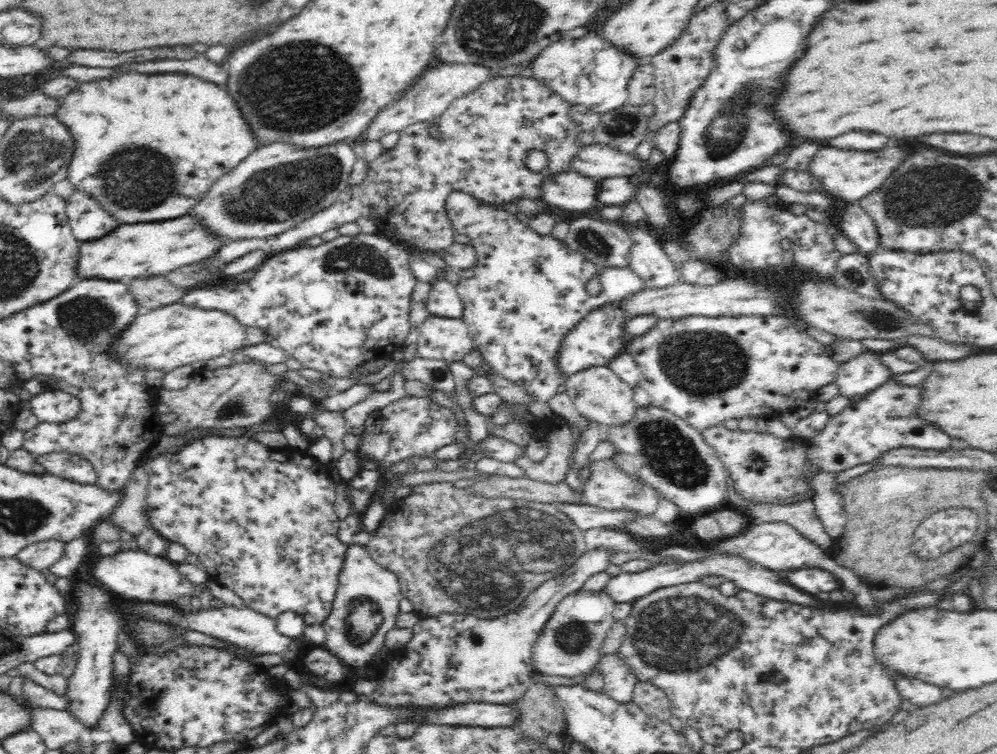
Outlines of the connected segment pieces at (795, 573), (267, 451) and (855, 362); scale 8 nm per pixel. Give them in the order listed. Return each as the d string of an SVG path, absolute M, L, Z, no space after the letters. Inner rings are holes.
M800 568L800 570L790 570L790 572L782 574L788 574L786 580L792 586L796 586L804 592L810 592L810 594L816 594L816 592L829 593L840 586L835 576L829 572L824 572L824 570L818 570L818 568Z
M190 428L183 434L178 434L185 440L185 444L177 447L177 451L171 454L165 451L162 454L148 457L142 462L143 469L148 473L147 495L145 509L150 521L151 528L154 528L168 543L178 543L188 549L189 554L195 554L197 559L208 576L220 585L228 587L252 610L264 614L269 618L276 619L284 612L294 612L298 614L306 626L322 625L332 614L334 600L336 598L339 576L346 558L346 551L349 547L339 537L340 519L334 511L336 502L336 482L333 481L330 467L314 460L307 449L295 449L294 447L284 446L275 448L264 446L252 436L243 435L240 437L230 437L219 435L208 428Z
M865 350L839 365L835 383L840 395L856 397L878 390L894 373L880 361L880 353Z

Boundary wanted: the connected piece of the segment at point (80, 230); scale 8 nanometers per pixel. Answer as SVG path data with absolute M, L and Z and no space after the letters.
M74 190L66 200L66 212L75 240L80 244L94 242L110 234L119 220L85 190Z

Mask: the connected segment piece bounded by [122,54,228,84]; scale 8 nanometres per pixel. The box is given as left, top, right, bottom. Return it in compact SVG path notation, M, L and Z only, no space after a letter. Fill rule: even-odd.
M198 54L192 60L158 60L158 62L142 62L142 64L130 64L122 66L122 70L136 70L142 74L164 74L164 72L188 72L202 80L214 82L214 84L226 84L228 72L212 62L208 62L202 54Z

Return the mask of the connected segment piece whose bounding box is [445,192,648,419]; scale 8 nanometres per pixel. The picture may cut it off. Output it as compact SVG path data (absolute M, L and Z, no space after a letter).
M464 192L450 193L450 196L446 199L445 207L448 218L452 221L452 226L460 239L466 240L478 253L477 263L472 268L459 271L460 283L455 287L463 302L462 319L469 326L476 349L480 351L482 358L485 360L484 365L490 372L525 386L528 393L533 397L533 403L528 408L529 411L540 418L552 419L554 414L550 409L548 400L558 394L558 386L560 384L565 384L565 380L570 375L576 374L581 370L586 370L593 366L608 367L611 360L614 360L620 353L625 351L627 338L624 337L624 324L627 320L624 317L624 311L617 304L622 299L648 288L645 285L645 280L642 280L629 266L598 270L594 263L586 260L582 254L570 249L564 242L551 235L540 235L528 225L522 224L516 215L508 213L502 208L484 205L484 203L476 201L474 197Z

